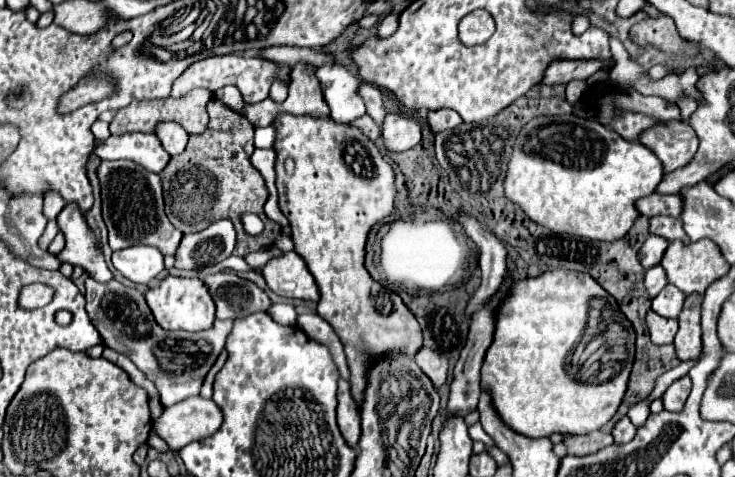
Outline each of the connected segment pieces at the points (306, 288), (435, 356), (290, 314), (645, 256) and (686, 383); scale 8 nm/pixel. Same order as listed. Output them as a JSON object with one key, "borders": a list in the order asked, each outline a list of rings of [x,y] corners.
{"borders":[[[[294,250],[278,258],[272,258],[260,272],[268,288],[278,296],[300,298],[310,302],[316,302],[320,298],[312,274]]],[[[422,348],[416,354],[416,364],[420,366],[422,372],[428,374],[428,378],[432,380],[434,388],[440,388],[446,382],[446,374],[448,374],[448,360],[444,356],[440,356],[438,352],[430,350],[430,348]]],[[[272,304],[268,310],[270,318],[282,326],[294,326],[296,324],[296,312],[290,304]]],[[[650,236],[650,238],[642,244],[642,248],[640,248],[640,252],[638,252],[640,264],[642,264],[646,270],[652,268],[652,266],[656,266],[656,264],[662,260],[662,256],[664,256],[666,246],[668,246],[668,240],[664,240],[664,238],[660,238],[660,236]]],[[[682,376],[680,380],[672,382],[672,384],[668,386],[668,390],[664,392],[664,396],[662,396],[664,408],[670,410],[670,412],[682,410],[682,408],[684,408],[684,402],[686,402],[686,398],[688,398],[688,394],[690,394],[690,386],[692,386],[692,382],[690,382],[688,376]]]]}

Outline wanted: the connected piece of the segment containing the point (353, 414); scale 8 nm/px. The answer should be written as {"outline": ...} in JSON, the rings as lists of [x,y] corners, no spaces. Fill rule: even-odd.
{"outline":[[[338,380],[338,428],[350,448],[356,448],[360,438],[360,412],[350,396],[350,384]]]}

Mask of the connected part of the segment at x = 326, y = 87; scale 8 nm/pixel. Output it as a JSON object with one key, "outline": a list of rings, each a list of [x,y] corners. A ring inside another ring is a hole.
{"outline":[[[322,66],[316,70],[332,120],[348,124],[366,114],[364,100],[356,94],[360,78],[344,66]]]}

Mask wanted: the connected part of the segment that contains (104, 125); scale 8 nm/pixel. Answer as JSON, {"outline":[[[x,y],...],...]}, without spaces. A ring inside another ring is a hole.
{"outline":[[[97,120],[91,127],[91,131],[96,140],[105,140],[111,133],[109,130],[109,123]]]}

